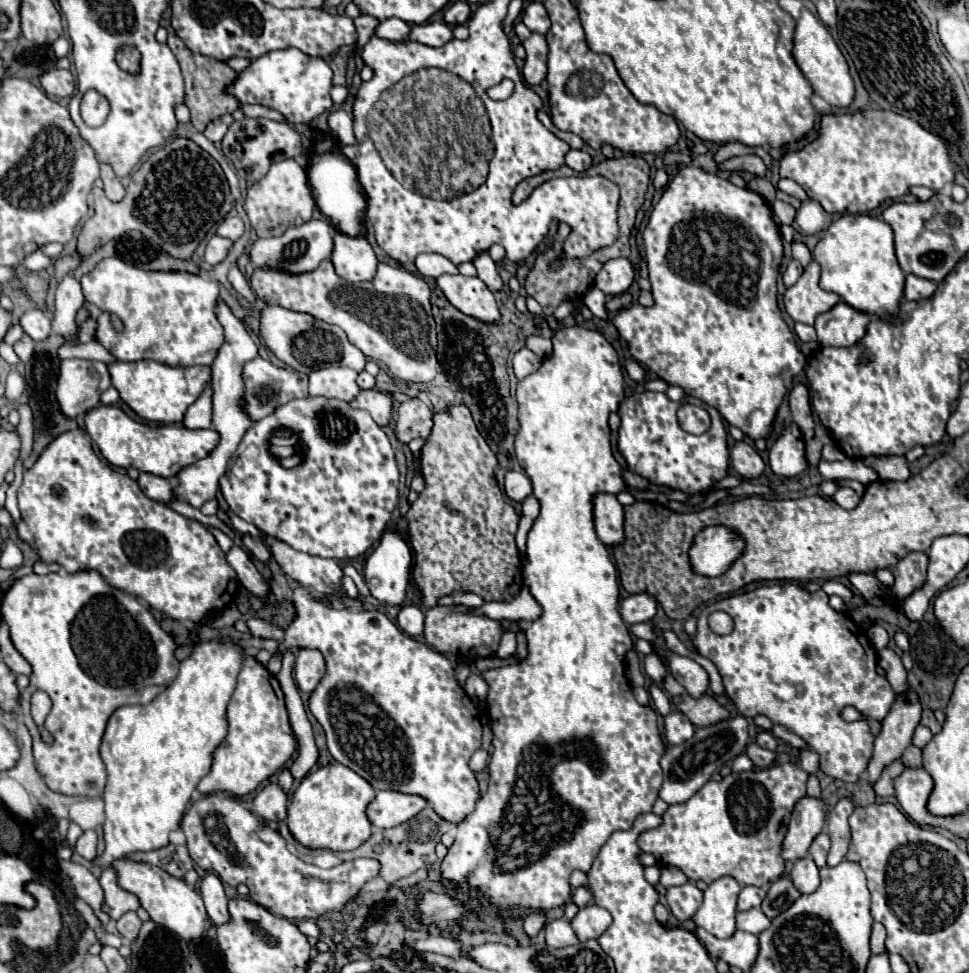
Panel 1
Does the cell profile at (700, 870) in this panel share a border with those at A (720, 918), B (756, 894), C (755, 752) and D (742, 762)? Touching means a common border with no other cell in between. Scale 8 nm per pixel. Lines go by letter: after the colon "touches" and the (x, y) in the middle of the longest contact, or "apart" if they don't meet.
A: touches (726, 876)
B: touches (754, 885)
C: touches (770, 766)
D: touches (743, 772)

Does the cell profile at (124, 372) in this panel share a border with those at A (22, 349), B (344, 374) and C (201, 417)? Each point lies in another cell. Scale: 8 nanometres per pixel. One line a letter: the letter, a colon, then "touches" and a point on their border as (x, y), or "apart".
A: apart
B: apart
C: touches (194, 402)

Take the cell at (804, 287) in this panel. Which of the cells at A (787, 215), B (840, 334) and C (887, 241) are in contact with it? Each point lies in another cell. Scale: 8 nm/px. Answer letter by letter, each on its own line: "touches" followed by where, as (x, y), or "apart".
A: apart
B: touches (824, 312)
C: touches (819, 279)

